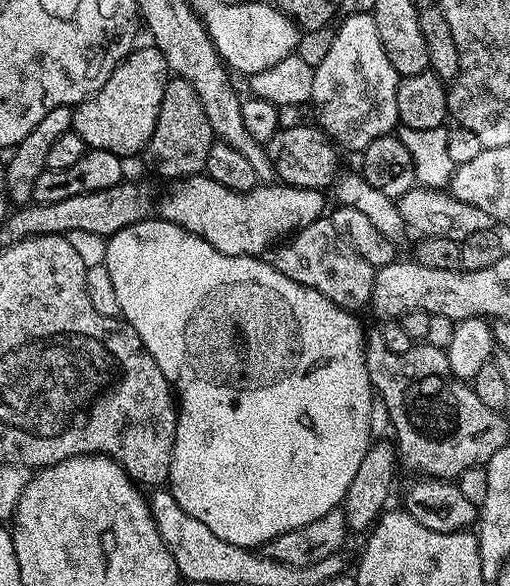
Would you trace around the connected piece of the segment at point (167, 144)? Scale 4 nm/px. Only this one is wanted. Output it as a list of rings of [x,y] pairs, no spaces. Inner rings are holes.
[[[178,77],[168,78],[165,97],[161,97],[161,109],[157,113],[157,125],[141,152],[141,158],[157,174],[170,181],[188,179],[190,175],[204,174],[205,160],[209,158],[209,149],[214,142],[216,138],[211,131],[209,117],[205,117],[201,97],[197,97],[193,85]]]

